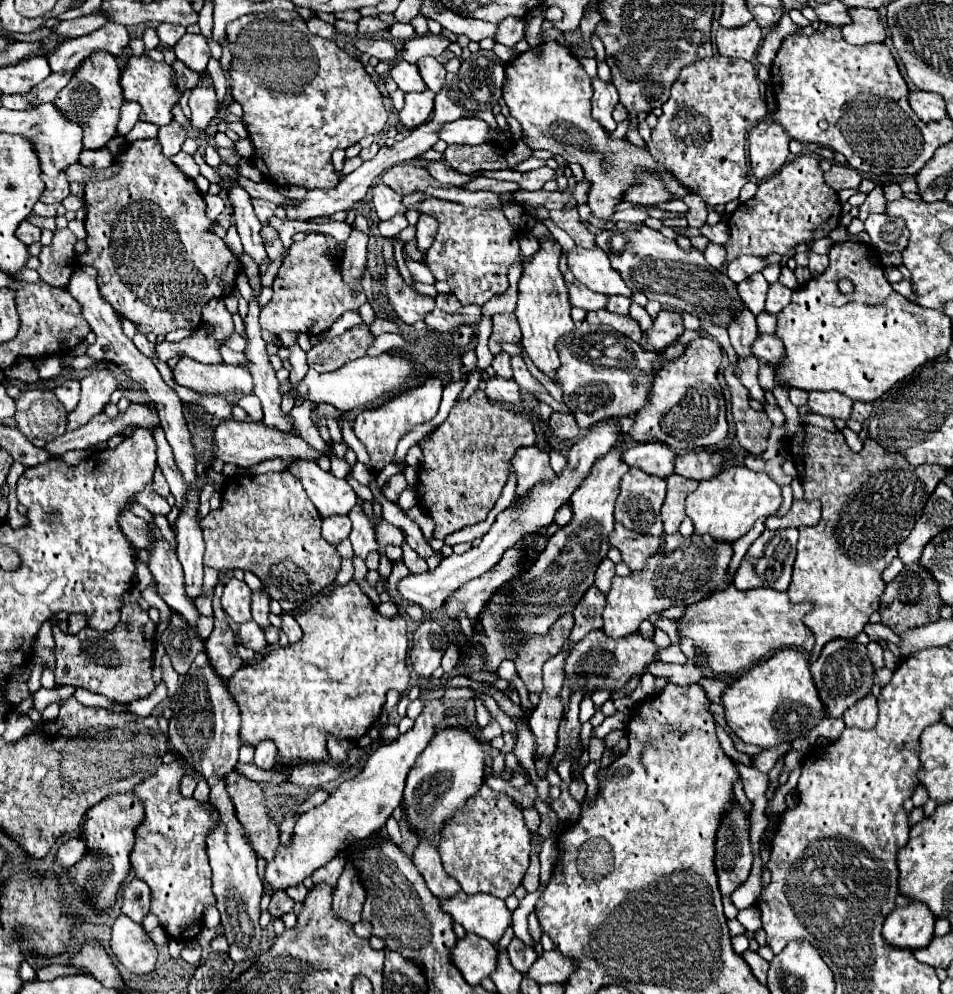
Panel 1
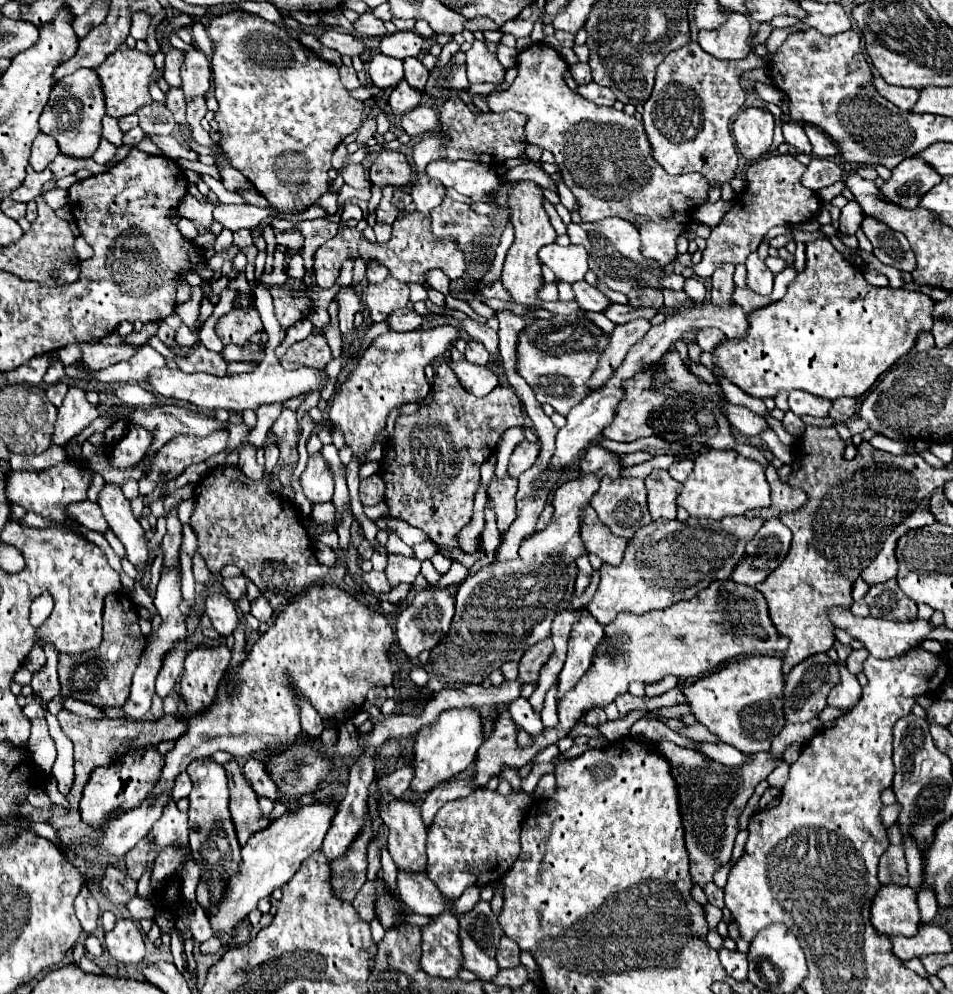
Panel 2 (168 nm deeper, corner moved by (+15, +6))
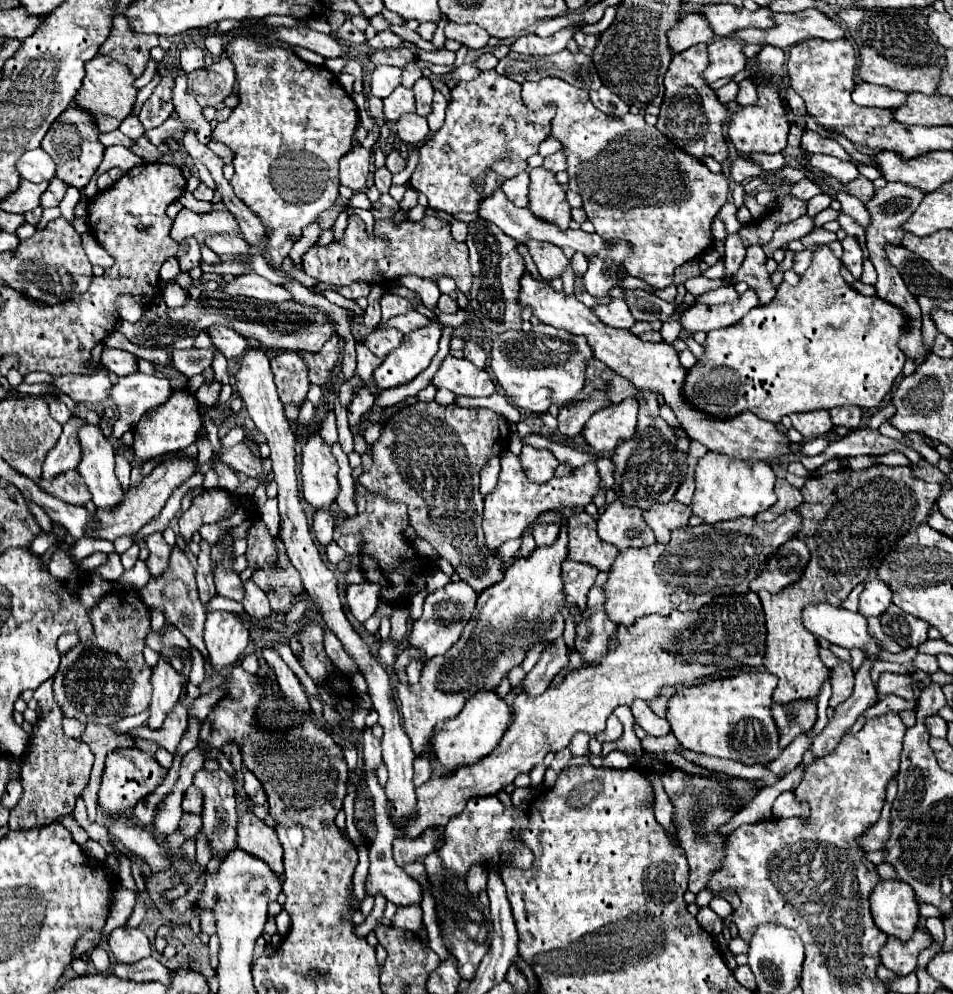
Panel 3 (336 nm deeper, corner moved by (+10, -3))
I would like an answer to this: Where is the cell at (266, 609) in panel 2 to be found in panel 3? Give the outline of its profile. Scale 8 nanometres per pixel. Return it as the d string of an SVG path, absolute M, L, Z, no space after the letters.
M252 580L244 582L244 600L242 600L242 606L254 618L268 618L272 614L266 594Z

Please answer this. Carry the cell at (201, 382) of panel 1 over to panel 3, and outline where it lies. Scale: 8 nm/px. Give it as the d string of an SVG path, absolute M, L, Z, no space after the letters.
M104 348L102 352L102 360L100 360L110 372L116 372L120 378L128 376L130 372L136 372L136 356L124 350L116 350L116 348Z

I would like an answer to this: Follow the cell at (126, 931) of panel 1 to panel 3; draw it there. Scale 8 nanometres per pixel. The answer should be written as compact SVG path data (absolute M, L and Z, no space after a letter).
M116 928L108 936L108 946L114 958L122 964L134 964L150 956L152 944L148 936L138 928Z

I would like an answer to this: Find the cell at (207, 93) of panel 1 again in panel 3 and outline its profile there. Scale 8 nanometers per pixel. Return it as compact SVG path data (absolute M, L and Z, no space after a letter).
M186 44L186 48L182 50L180 56L180 66L184 72L194 72L198 68L204 66L204 52L200 52L200 48L196 44Z

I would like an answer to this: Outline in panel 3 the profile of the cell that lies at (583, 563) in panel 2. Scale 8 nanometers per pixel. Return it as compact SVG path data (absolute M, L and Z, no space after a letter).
M566 560L562 564L562 582L564 582L564 596L570 606L578 606L580 614L586 610L586 596L588 590L594 586L598 570L594 566Z

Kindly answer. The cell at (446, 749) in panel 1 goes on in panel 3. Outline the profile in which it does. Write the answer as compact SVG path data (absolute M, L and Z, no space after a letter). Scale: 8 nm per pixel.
M492 690L492 692L478 692L478 696L470 698L464 706L464 710L442 724L438 724L436 734L434 734L434 754L438 760L448 766L450 770L456 770L462 764L474 764L482 760L490 750L496 748L500 738L504 736L506 728L514 722L514 712L512 708Z

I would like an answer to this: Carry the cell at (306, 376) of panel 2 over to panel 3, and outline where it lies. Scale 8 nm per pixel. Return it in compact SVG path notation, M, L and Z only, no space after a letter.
M132 372L120 378L110 388L110 400L116 404L118 420L114 424L114 436L120 438L124 432L132 430L134 424L154 406L164 404L172 394L168 380Z

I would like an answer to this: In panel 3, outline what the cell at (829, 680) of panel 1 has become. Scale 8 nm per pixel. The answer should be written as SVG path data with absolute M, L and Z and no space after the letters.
M796 700L786 706L772 706L774 722L778 724L778 746L784 750L798 734L808 732L816 722L816 702Z

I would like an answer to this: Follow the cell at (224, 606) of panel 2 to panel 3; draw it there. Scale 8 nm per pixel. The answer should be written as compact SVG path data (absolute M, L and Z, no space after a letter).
M208 612L204 644L216 670L232 666L244 656L250 634L248 628L230 612Z

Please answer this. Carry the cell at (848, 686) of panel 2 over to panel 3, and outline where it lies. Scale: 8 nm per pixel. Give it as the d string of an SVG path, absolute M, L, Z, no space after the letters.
M840 662L830 670L830 684L832 684L832 696L829 705L836 708L853 693L854 672L848 662Z

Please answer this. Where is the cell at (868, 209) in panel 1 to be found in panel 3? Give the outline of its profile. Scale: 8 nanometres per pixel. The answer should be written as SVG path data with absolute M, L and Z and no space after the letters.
M846 236L842 240L842 248L844 248L842 264L848 268L848 272L856 280L860 280L860 274L862 274L862 248L860 248L860 244L852 236Z

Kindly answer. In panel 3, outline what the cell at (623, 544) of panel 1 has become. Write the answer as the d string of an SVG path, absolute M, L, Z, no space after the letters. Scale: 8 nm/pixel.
M578 512L568 520L568 558L586 562L608 572L618 556L618 548L606 544L596 534L596 522L590 514Z

